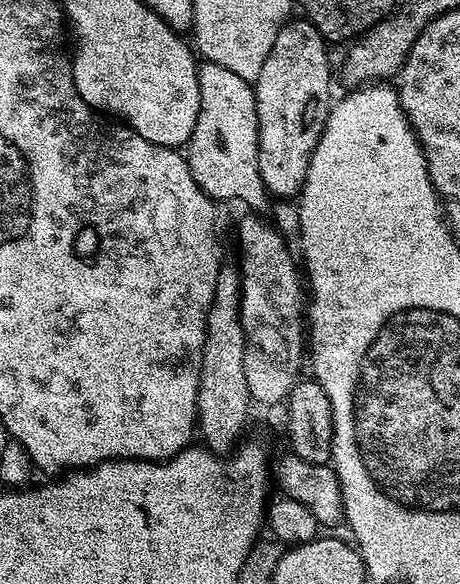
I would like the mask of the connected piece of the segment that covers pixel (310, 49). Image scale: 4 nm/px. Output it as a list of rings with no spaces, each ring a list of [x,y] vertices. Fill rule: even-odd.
[[[290,18],[282,24],[279,34],[275,34],[275,42],[271,46],[271,54],[267,58],[267,62],[263,62],[263,70],[259,70],[259,74],[253,84],[253,93],[255,94],[255,102],[257,103],[257,121],[259,122],[259,174],[263,178],[266,189],[273,194],[276,194],[276,192],[283,192],[279,194],[289,194],[285,192],[296,193],[301,185],[304,184],[305,175],[313,157],[313,151],[323,134],[331,107],[331,99],[329,100],[329,52],[325,49],[327,41],[324,36],[319,34],[319,30],[310,20],[307,18],[300,19]]]

